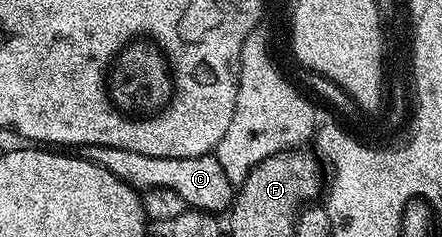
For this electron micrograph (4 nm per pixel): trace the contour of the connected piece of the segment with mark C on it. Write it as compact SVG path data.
M82 146L79 154L88 162L99 164L99 168L107 168L107 172L111 172L111 176L119 176L119 180L123 180L123 184L132 186L138 192L170 190L177 193L178 196L183 196L186 207L204 210L206 214L214 216L220 215L220 210L228 211L233 205L235 184L231 180L227 180L216 153L164 158L163 156L143 156L143 152L131 152L127 148Z

